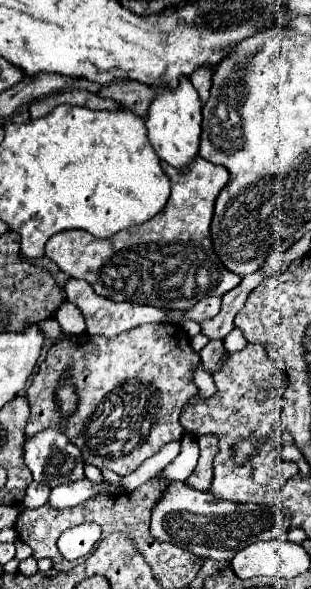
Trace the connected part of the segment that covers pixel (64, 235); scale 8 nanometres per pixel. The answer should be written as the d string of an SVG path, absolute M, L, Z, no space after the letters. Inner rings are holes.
M200 155L184 169L174 169L168 163L162 163L162 169L170 177L172 195L164 209L150 221L108 239L96 239L80 229L62 231L50 237L46 255L64 273L88 281L98 295L112 301L192 309L206 297L222 297L232 291L240 283L240 277L220 263L210 239L214 199L228 183L230 173L226 167L214 165Z

